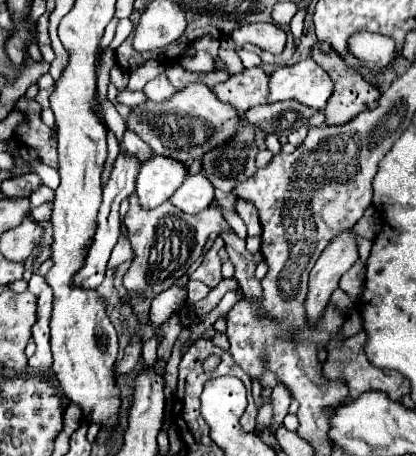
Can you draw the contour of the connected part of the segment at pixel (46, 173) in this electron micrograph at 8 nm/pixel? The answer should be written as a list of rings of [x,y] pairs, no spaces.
[[[32,162],[32,170],[36,172],[36,174],[40,174],[40,178],[42,178],[42,182],[50,188],[50,190],[56,190],[58,188],[58,184],[60,184],[60,174],[58,174],[58,170],[54,170],[54,168],[50,168],[50,166],[46,166],[46,164],[36,164],[36,162]]]

